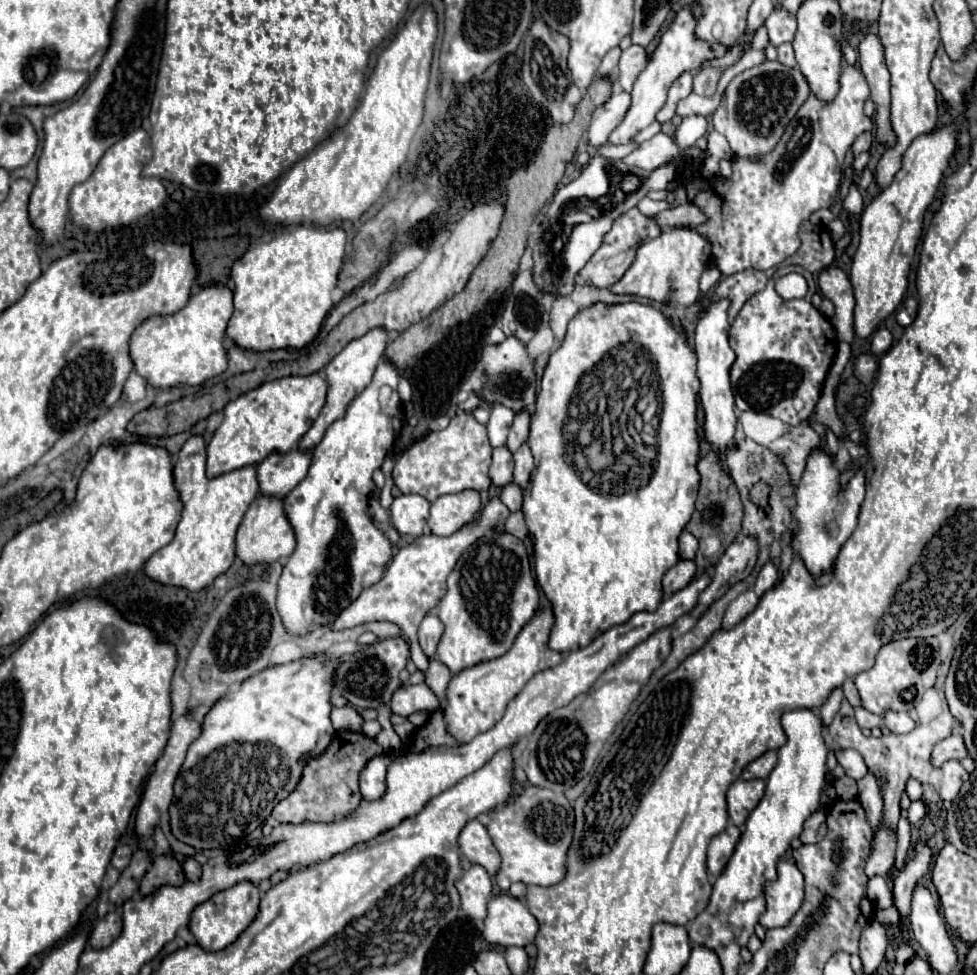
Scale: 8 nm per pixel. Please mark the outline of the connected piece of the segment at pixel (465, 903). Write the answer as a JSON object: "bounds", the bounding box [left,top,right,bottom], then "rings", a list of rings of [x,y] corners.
{"bounds":[455,865,491,921],"rings":[[[471,865],[459,881],[455,881],[455,887],[461,895],[461,907],[473,921],[483,921],[487,915],[487,901],[491,899],[491,877],[481,865]]]}

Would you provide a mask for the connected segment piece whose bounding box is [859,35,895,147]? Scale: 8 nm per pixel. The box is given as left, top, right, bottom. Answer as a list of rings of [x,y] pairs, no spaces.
[[[867,35],[859,45],[859,67],[869,83],[871,89],[871,101],[875,103],[875,139],[883,147],[895,145],[895,133],[891,129],[889,119],[889,71],[883,61],[883,47],[877,35]]]

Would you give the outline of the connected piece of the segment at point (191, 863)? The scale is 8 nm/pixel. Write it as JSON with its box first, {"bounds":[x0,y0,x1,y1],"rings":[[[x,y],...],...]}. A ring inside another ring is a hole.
{"bounds":[183,859,201,881],"rings":[[[185,859],[185,863],[183,863],[183,871],[185,871],[185,877],[189,879],[189,881],[199,881],[199,877],[201,877],[201,865],[195,861],[195,859]]]}

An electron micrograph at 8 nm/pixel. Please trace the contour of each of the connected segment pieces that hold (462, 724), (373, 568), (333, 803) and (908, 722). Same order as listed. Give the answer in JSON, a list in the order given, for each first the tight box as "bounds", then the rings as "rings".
[{"bounds":[443,609,561,743],"rings":[[[545,609],[545,611],[537,613],[521,629],[513,647],[503,657],[483,661],[479,665],[473,665],[469,669],[463,669],[457,675],[453,675],[453,679],[447,685],[443,717],[445,717],[447,733],[457,743],[467,743],[473,737],[477,737],[479,733],[491,729],[503,717],[507,703],[525,687],[525,683],[535,673],[559,665],[561,653],[551,651],[547,647],[551,627],[553,627],[553,613],[551,613],[551,609]]]},{"bounds":[275,359,403,635],"rings":[[[381,359],[373,381],[313,449],[307,477],[283,499],[285,517],[295,533],[297,547],[283,565],[275,605],[283,627],[291,635],[307,635],[317,627],[333,625],[335,617],[363,589],[383,577],[385,565],[391,559],[389,539],[371,523],[365,511],[375,487],[371,475],[381,467],[403,425],[397,383],[395,367]]]},{"bounds":[273,731,383,823],"rings":[[[335,731],[329,747],[303,767],[301,781],[289,793],[287,799],[279,801],[273,809],[273,817],[279,823],[301,823],[301,821],[339,821],[347,813],[355,811],[359,793],[359,773],[369,759],[383,755],[383,747],[375,739],[357,731]]]},{"bounds":[885,711,915,735],"rings":[[[887,711],[885,713],[885,727],[891,733],[901,735],[901,733],[909,733],[911,729],[915,729],[915,721],[905,711]]]}]

